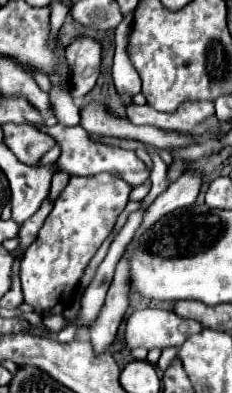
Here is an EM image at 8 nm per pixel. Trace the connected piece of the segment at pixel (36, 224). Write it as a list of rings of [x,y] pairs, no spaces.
[[[44,200],[42,206],[38,208],[38,212],[24,222],[24,226],[20,228],[20,234],[18,234],[20,246],[30,246],[30,242],[36,240],[36,234],[42,228],[42,224],[44,224],[46,216],[50,214],[50,210],[52,210],[52,202],[50,200]]]

